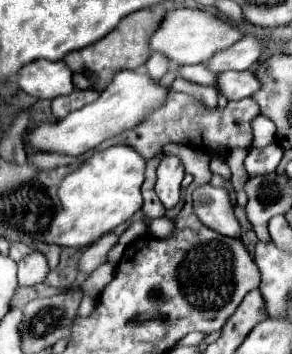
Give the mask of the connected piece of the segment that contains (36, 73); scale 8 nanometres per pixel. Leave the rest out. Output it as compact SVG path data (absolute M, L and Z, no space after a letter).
M38 59L18 73L20 87L38 99L54 99L74 91L72 73L64 61Z

